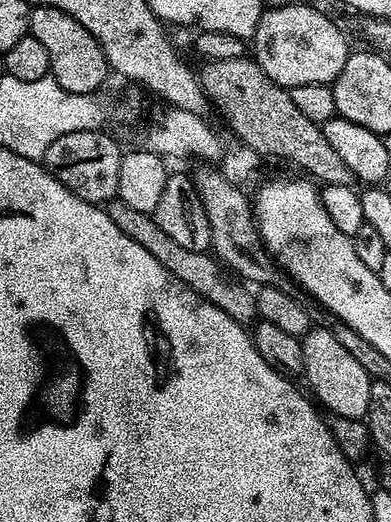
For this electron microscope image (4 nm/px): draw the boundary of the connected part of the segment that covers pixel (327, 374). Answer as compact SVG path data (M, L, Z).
M310 327L300 341L303 346L303 380L309 383L308 391L315 397L316 403L334 416L342 415L353 420L368 417L371 398L369 371L359 366L355 357L345 347L339 346L335 337L323 327Z

